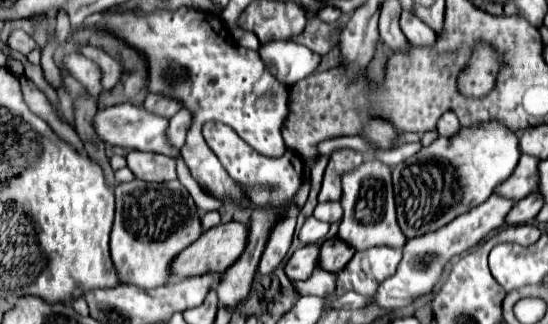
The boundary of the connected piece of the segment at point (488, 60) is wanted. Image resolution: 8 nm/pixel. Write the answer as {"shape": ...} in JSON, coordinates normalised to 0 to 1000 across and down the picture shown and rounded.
{"shape":[[[870,139],[852,213],[838,238],[838,275],[849,293],[881,299],[900,275],[900,244],[911,213],[911,164],[892,139]]]}

